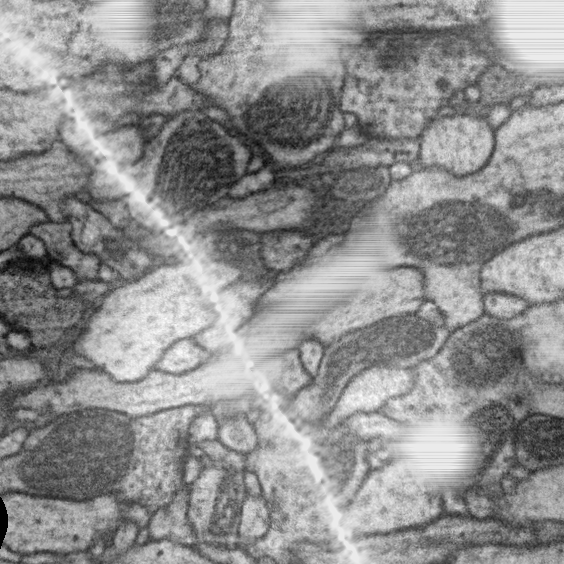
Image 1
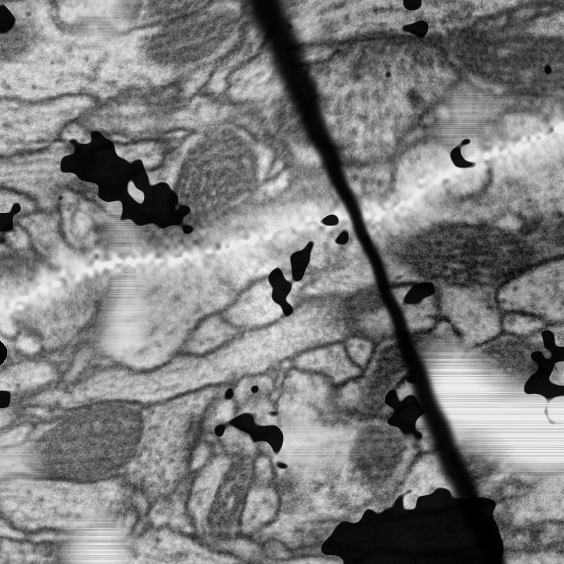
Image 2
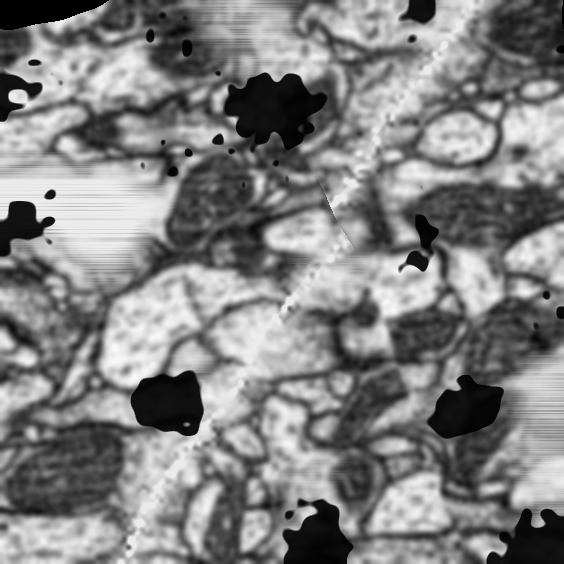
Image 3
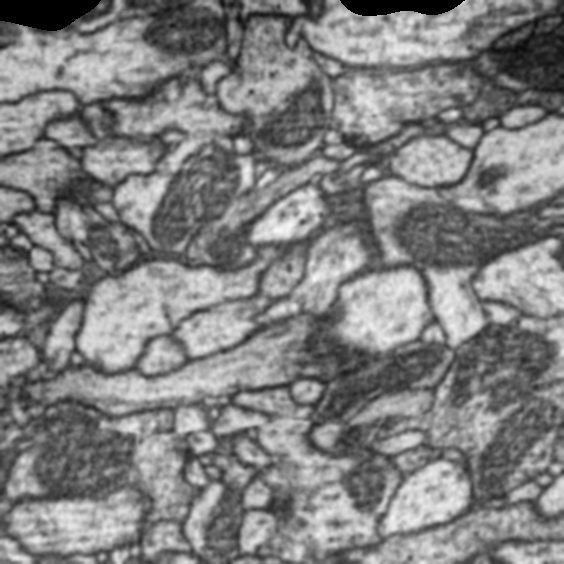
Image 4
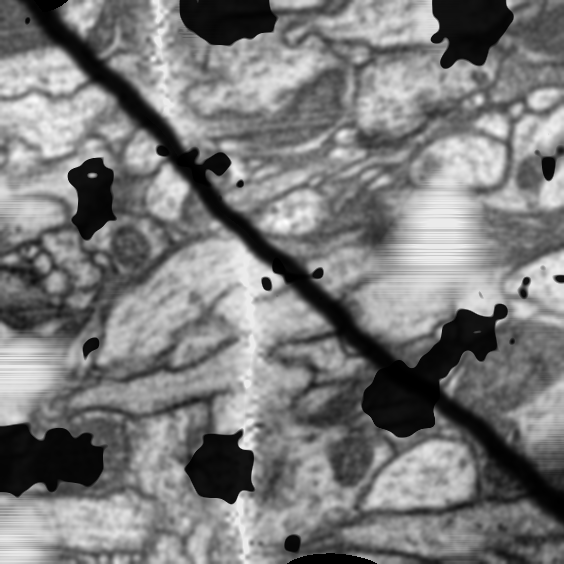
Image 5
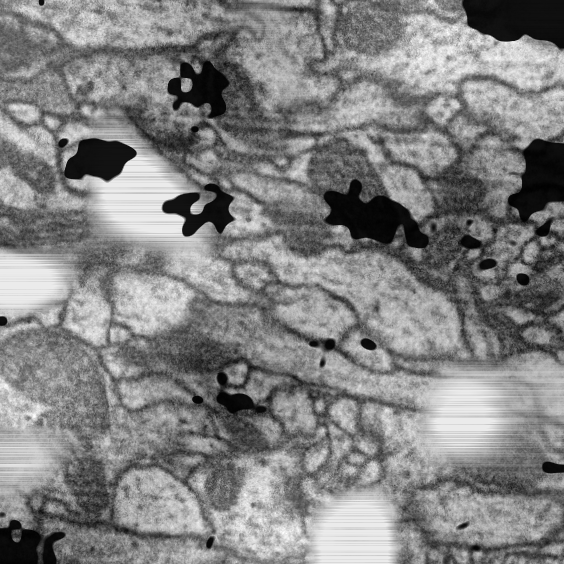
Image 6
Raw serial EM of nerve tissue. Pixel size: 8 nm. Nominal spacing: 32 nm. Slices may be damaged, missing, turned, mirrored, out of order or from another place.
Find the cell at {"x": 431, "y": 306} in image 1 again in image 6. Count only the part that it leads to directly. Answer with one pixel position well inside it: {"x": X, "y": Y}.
{"x": 119, "y": 336}

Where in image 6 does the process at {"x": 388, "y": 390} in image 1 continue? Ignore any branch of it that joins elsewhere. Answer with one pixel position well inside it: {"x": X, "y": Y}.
{"x": 135, "y": 394}

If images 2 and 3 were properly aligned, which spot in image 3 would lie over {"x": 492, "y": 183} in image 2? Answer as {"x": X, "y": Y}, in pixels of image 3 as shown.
{"x": 496, "y": 150}

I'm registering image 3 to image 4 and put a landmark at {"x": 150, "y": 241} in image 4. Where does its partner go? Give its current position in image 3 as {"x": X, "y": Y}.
{"x": 167, "y": 247}

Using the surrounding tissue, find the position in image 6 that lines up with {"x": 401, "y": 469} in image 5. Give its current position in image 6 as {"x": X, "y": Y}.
{"x": 179, "y": 495}

